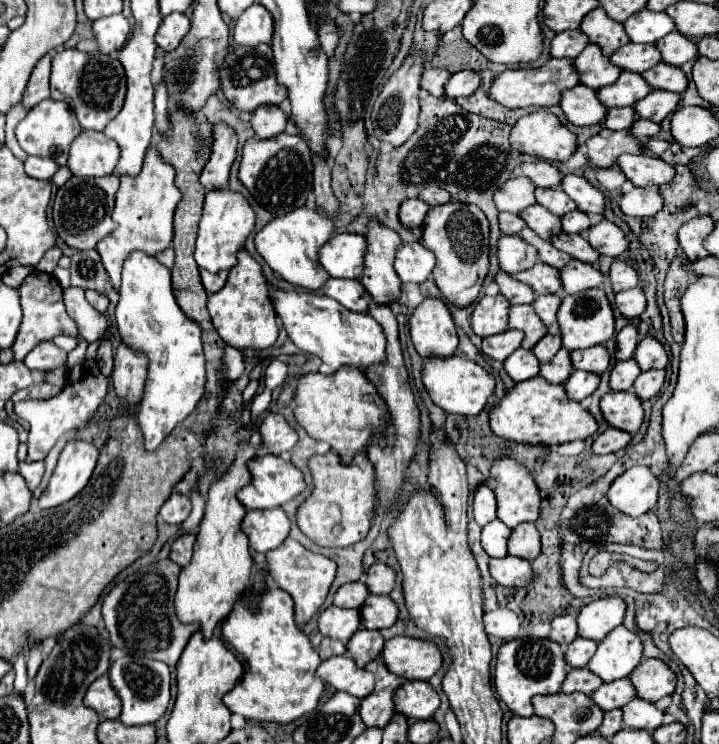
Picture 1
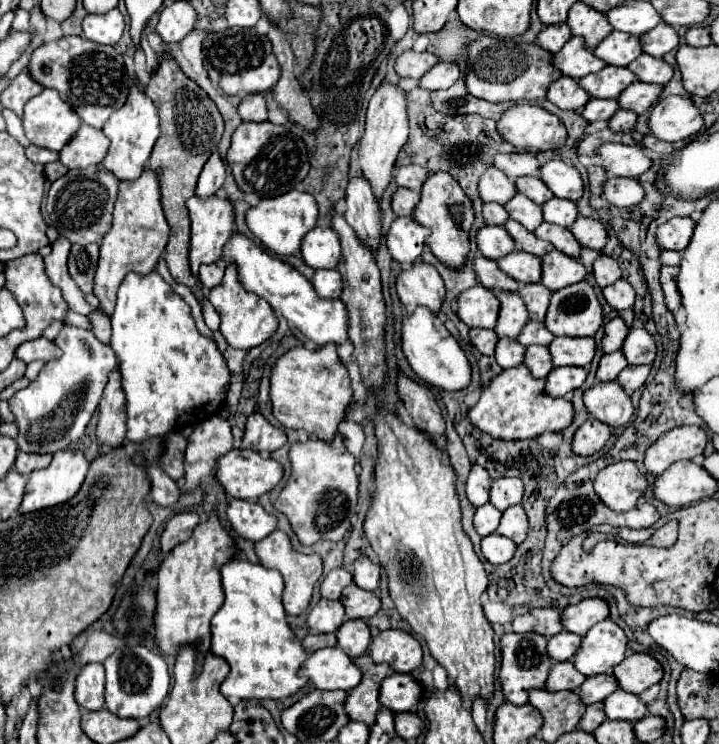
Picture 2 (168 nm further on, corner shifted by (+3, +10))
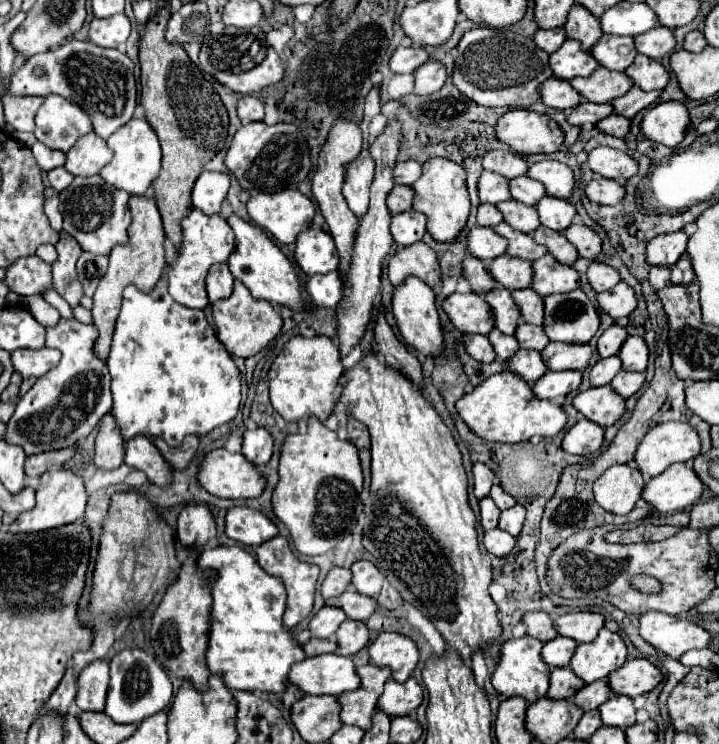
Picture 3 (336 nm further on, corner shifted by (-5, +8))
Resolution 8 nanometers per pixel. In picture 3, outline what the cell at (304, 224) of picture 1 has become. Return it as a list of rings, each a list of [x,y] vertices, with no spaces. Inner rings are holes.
[[[285,189],[273,195],[255,195],[247,203],[247,211],[255,225],[285,245],[295,243],[297,235],[311,227],[317,213],[313,201],[299,189]]]

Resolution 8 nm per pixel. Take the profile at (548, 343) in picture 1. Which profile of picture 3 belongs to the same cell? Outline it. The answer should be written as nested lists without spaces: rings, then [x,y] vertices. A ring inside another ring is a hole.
[[[525,321],[519,323],[517,331],[515,331],[515,339],[519,341],[519,345],[523,349],[537,349],[537,351],[543,351],[547,345],[549,345],[549,337],[545,335],[543,327],[537,327],[537,325],[529,325]]]

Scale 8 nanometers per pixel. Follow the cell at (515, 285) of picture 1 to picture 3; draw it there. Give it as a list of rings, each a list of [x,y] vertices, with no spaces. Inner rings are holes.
[[[467,255],[463,259],[463,275],[469,279],[477,295],[485,295],[487,291],[493,291],[497,287],[497,281],[489,275],[485,263],[481,259],[475,259],[473,255]]]

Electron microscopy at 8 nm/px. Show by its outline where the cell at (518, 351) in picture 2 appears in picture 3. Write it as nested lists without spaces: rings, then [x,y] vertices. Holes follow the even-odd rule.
[[[493,329],[493,331],[489,333],[489,339],[491,339],[493,347],[495,347],[497,359],[503,361],[503,363],[507,363],[507,361],[519,351],[517,339],[515,339],[515,337],[509,337],[509,335],[501,335],[501,331],[497,331],[497,329]]]

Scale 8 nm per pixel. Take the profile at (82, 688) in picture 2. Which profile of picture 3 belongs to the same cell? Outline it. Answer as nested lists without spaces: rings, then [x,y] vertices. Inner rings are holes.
[[[97,659],[77,679],[77,707],[81,711],[103,711],[109,687],[109,661]]]

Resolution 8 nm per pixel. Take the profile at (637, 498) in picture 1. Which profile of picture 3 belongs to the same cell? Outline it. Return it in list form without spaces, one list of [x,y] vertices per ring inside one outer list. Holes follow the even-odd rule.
[[[633,465],[609,467],[593,485],[595,501],[613,515],[629,515],[641,499],[645,479]]]

